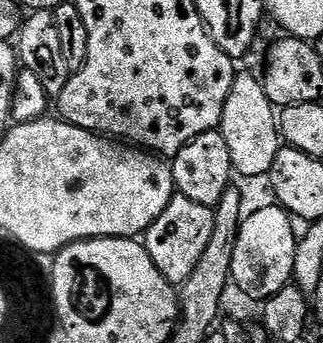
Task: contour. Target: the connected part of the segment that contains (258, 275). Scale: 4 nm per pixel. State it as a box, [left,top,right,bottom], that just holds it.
[231,203,299,303]

